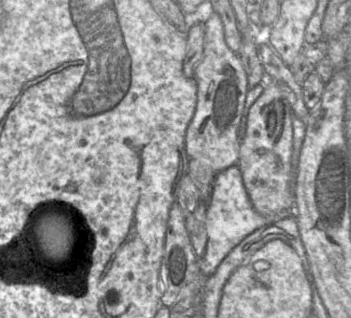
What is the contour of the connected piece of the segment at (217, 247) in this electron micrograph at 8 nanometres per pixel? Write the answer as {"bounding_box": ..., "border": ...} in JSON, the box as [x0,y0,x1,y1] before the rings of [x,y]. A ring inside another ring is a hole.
{"bounding_box":[198,166,295,275],"border":[[[231,166],[217,173],[206,212],[207,245],[203,256],[198,259],[202,274],[211,275],[230,251],[246,236],[289,216],[295,216],[294,207],[270,215],[257,212],[250,201],[241,171],[237,166]]]}

